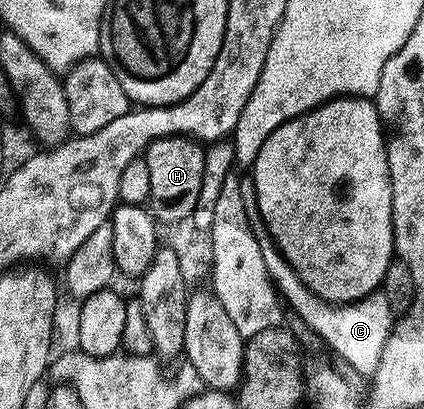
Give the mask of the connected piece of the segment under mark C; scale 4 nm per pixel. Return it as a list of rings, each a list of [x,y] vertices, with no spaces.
[[[250,179],[240,180],[240,196],[244,198],[244,212],[248,215],[248,223],[254,229],[256,239],[260,243],[260,255],[264,255],[264,267],[268,267],[268,275],[274,283],[274,288],[280,294],[281,300],[294,308],[294,313],[347,365],[355,369],[363,379],[373,377],[376,363],[380,359],[380,351],[392,328],[392,310],[388,299],[381,291],[369,293],[359,301],[349,301],[347,305],[332,305],[311,292],[302,280],[292,271],[281,252],[274,246],[262,223],[262,216],[256,199],[254,182]]]

